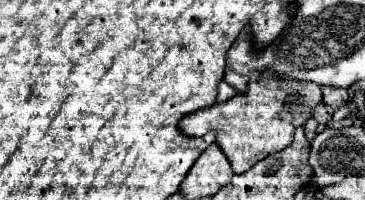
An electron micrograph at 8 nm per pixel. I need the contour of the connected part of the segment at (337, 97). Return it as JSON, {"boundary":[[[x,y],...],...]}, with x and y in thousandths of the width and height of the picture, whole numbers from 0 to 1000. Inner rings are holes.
{"boundary":[[[890,430],[885,440],[885,480],[890,480],[885,490],[890,520],[929,540],[929,530],[940,530],[956,500],[956,450],[951,440],[907,440],[907,430]]]}

